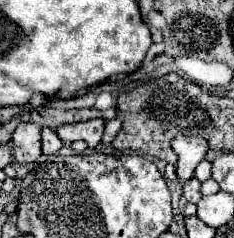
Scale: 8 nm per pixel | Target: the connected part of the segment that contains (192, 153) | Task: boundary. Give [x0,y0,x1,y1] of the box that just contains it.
[172,137,208,183]

